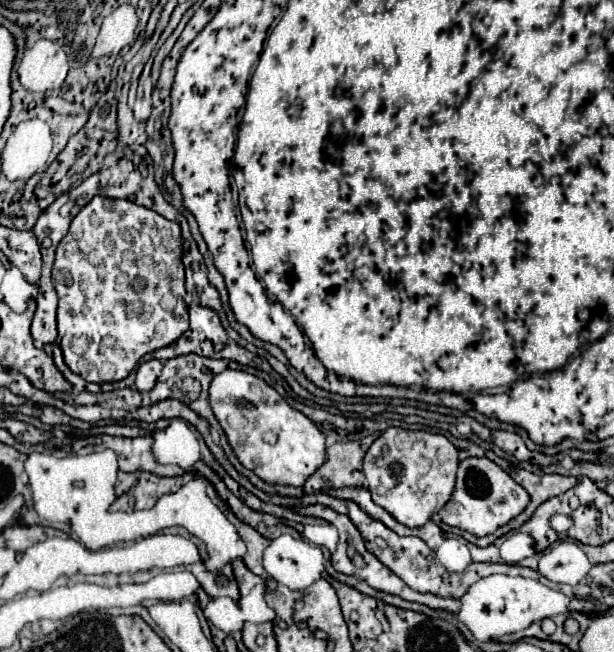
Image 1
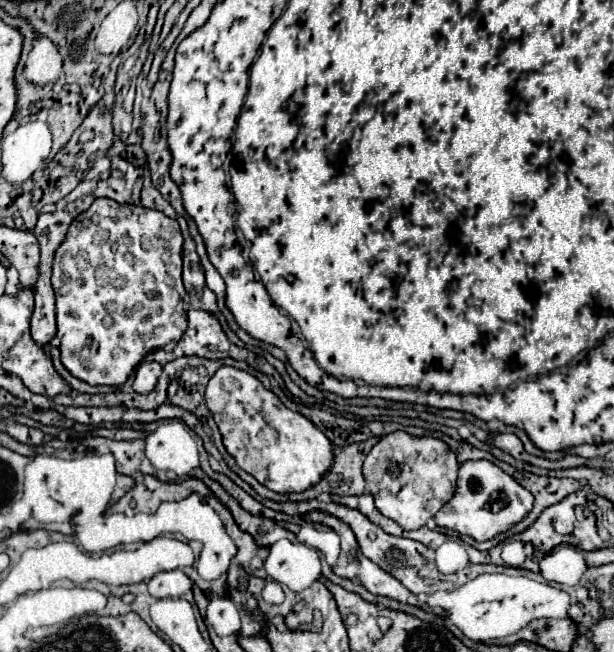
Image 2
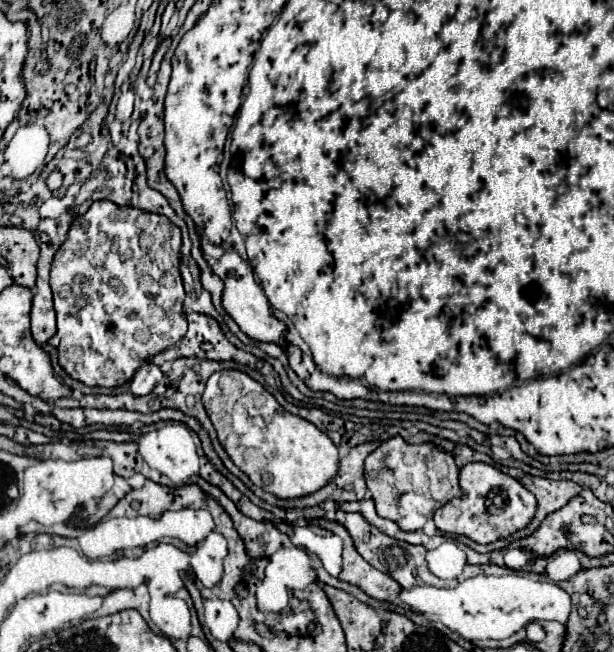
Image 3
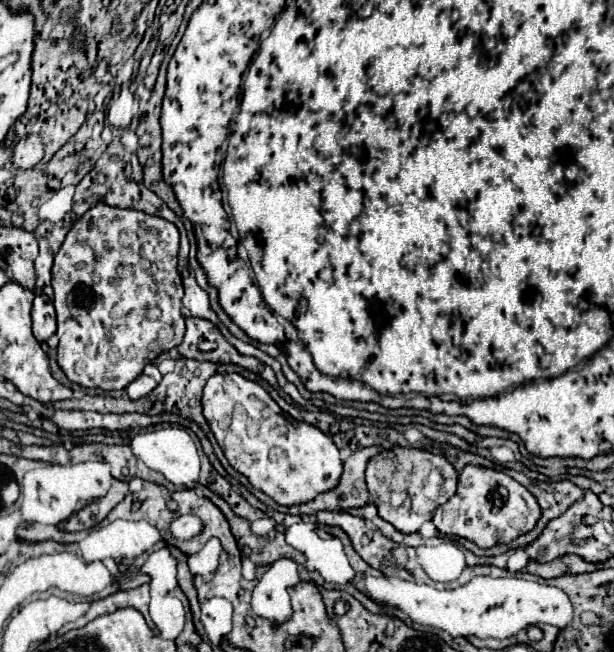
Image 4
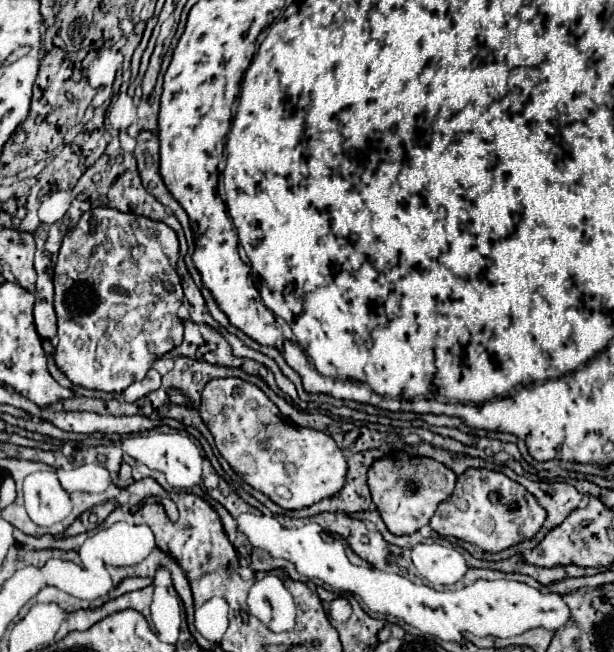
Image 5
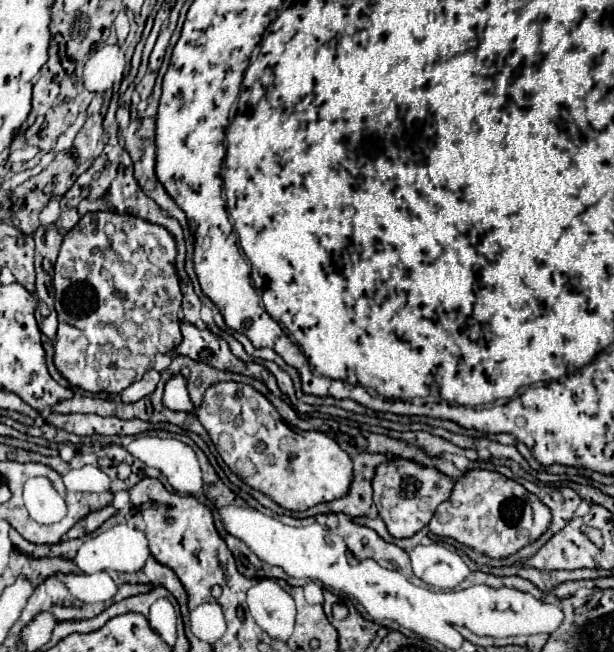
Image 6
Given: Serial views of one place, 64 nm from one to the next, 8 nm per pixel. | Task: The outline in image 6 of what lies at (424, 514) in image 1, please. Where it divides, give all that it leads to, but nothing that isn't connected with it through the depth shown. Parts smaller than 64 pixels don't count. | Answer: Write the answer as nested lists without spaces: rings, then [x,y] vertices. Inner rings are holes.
[[[396,458],[390,460],[388,464],[378,466],[372,486],[374,486],[374,504],[378,508],[380,518],[386,522],[388,532],[396,538],[410,538],[424,526],[428,526],[436,506],[450,496],[454,480],[450,480],[448,476],[440,474],[434,468],[422,468],[416,462]]]

